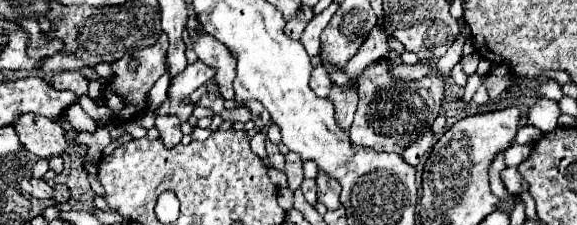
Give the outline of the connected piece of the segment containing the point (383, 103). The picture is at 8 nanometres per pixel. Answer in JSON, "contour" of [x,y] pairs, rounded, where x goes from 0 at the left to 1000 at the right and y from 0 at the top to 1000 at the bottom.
{"contour":[[[667,262],[629,316],[629,333],[619,351],[619,396],[622,467],[605,582],[608,627],[650,671],[698,680],[719,618],[747,573],[771,440],[771,351],[764,333],[740,333],[726,360],[678,351]]]}

